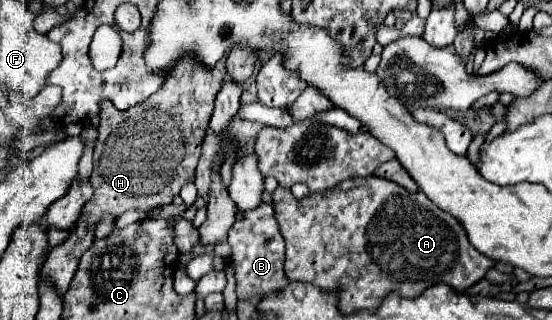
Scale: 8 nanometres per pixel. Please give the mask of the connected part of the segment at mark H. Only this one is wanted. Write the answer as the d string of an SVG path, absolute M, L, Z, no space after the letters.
M186 57L174 67L174 71L170 71L166 77L168 81L164 81L146 101L126 111L116 111L110 101L100 103L100 137L94 149L94 173L100 173L100 177L90 179L94 199L86 203L86 211L82 211L82 219L74 223L74 231L70 231L68 239L48 253L40 271L40 277L50 281L58 295L68 291L82 253L94 241L94 229L102 213L108 211L114 217L120 217L128 209L148 209L150 189L162 189L168 195L166 199L172 201L174 195L178 195L178 189L194 179L200 145L224 77L224 59L212 71L196 63L192 57Z

